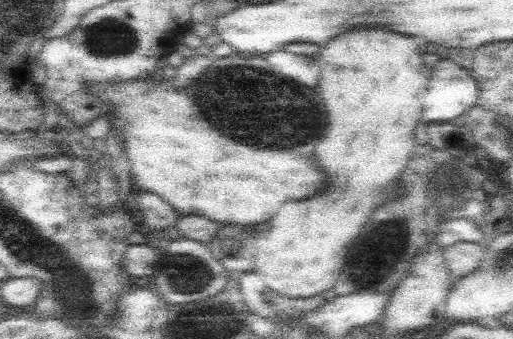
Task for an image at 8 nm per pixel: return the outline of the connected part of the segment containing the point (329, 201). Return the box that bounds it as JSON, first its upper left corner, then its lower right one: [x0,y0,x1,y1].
[254,24,432,300]

